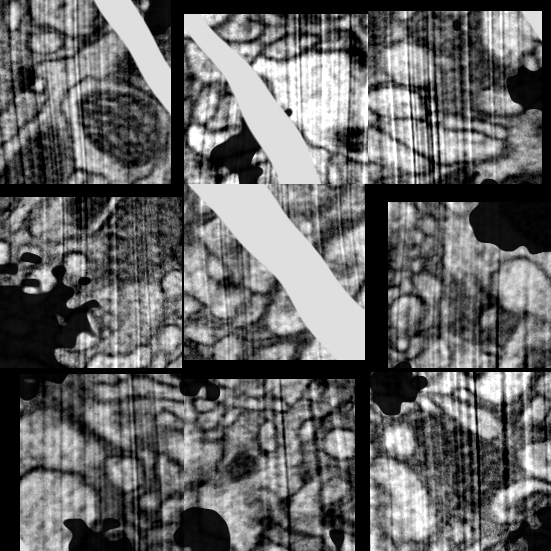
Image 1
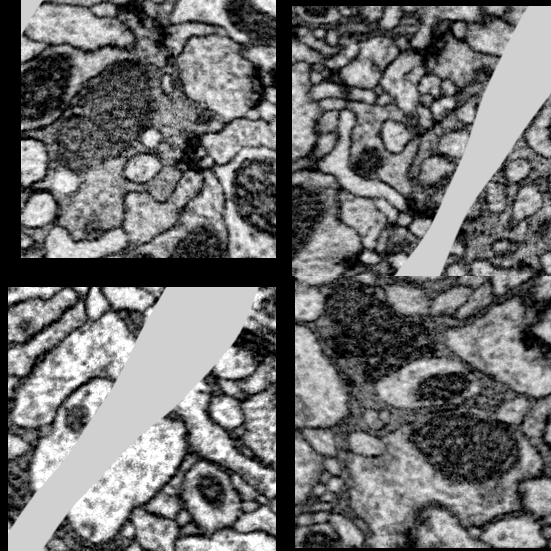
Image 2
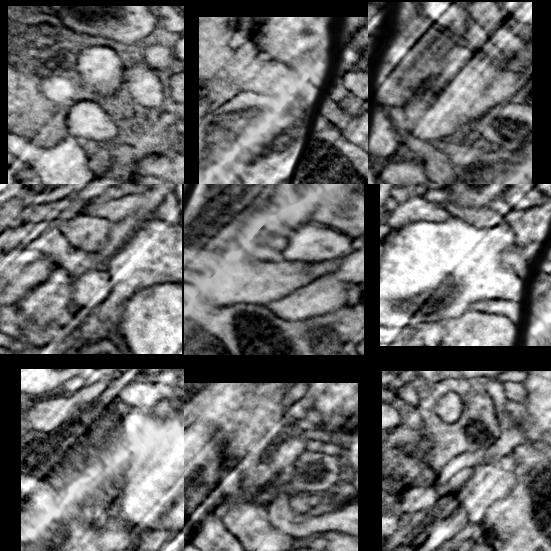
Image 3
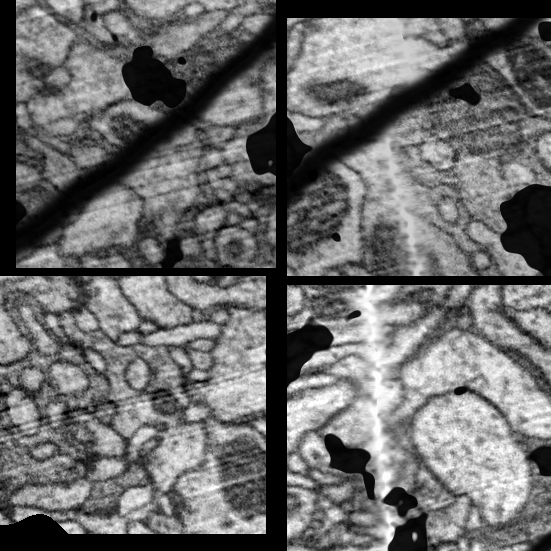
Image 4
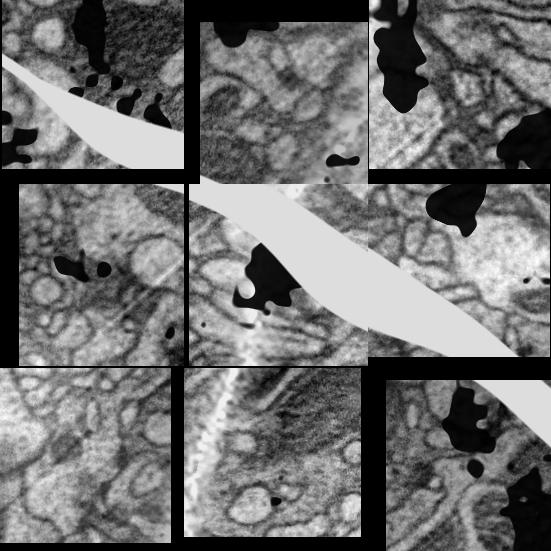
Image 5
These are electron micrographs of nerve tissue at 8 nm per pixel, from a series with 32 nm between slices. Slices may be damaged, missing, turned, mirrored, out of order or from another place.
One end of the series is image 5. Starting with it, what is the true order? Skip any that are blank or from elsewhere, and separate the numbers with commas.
5, 1, 4, 3, 2

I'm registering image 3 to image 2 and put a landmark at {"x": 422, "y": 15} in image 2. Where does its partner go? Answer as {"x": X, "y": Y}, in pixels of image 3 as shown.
{"x": 195, "y": 487}

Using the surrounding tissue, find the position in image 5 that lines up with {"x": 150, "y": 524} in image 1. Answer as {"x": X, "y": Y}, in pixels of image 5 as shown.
{"x": 487, "y": 141}

